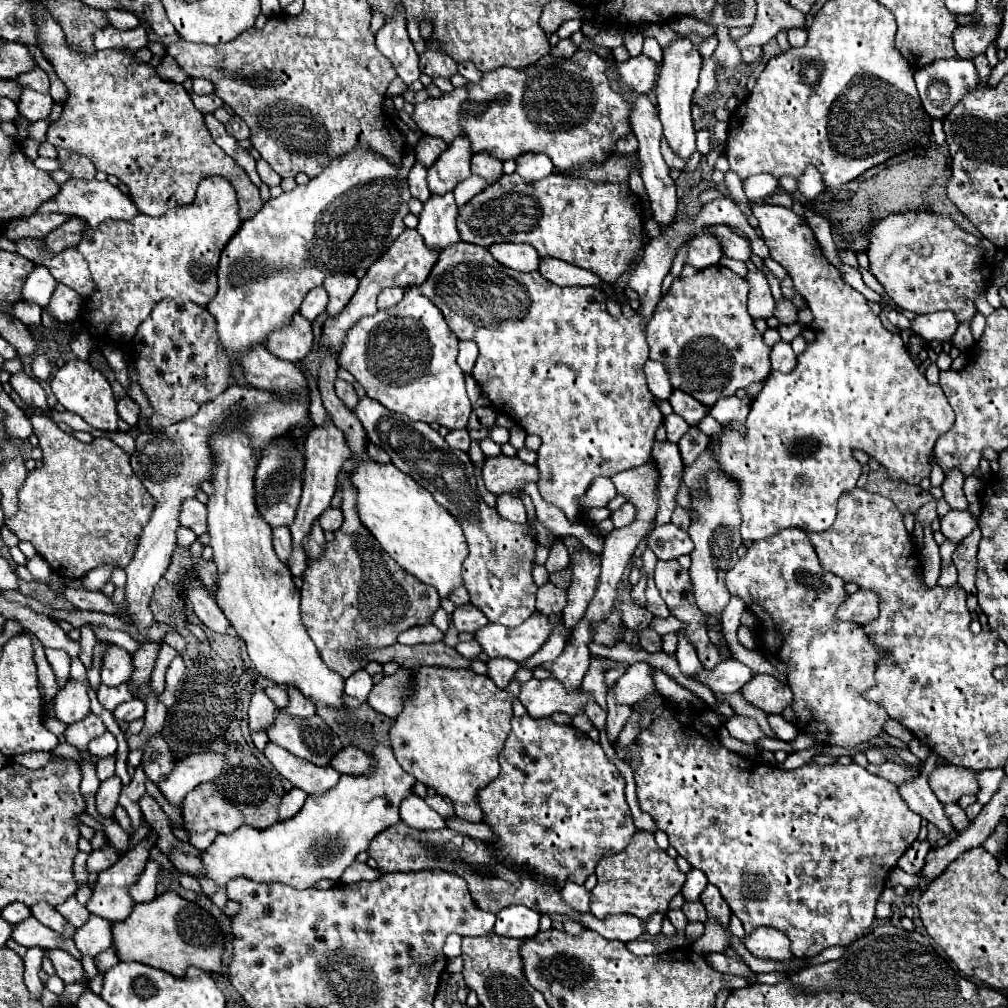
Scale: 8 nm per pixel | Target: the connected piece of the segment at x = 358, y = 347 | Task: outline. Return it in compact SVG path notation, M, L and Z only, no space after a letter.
M408 286L400 304L350 328L338 364L364 386L366 396L388 410L456 430L466 428L472 412L456 354L458 336L448 328L442 312L416 286Z

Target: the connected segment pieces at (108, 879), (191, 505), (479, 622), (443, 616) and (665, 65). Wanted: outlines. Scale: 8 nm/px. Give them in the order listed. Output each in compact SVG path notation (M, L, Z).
M152 834L150 838L144 838L136 848L132 848L128 854L120 856L120 860L118 860L114 866L110 866L110 868L104 870L102 874L98 874L98 884L96 884L94 892L92 892L92 898L90 898L88 906L86 906L92 914L102 916L102 918L106 918L106 920L110 920L110 922L124 920L124 918L130 914L134 902L132 902L132 898L128 896L128 890L130 890L130 886L134 884L134 880L136 880L136 876L140 874L140 870L144 870L144 866L146 866L148 858L150 858L150 856L148 856L148 850L150 850L150 846L156 842L156 838L158 838L156 834Z
M186 500L180 512L180 524L190 528L196 536L202 536L206 532L206 506L198 500Z
M472 604L458 606L452 612L452 620L454 620L458 632L476 632L488 622L488 618L478 608L474 608Z
M440 607L435 612L432 619L432 623L442 632L446 633L449 627L449 620L450 620L450 615Z
M676 36L666 48L662 48L662 52L664 52L664 58L662 58L658 80L656 80L656 100L658 100L660 120L664 126L664 138L682 160L688 160L690 154L696 150L696 132L694 132L690 108L692 108L692 92L698 86L702 58L690 40L680 36Z

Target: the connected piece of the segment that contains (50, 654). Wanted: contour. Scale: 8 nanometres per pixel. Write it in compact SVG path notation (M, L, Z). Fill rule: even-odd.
M44 648L48 663L55 674L59 688L63 688L70 678L71 658L63 650Z

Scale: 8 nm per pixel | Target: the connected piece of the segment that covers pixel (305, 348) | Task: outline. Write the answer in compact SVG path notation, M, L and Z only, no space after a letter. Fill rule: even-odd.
M300 312L292 314L292 324L274 330L264 342L268 352L272 352L276 358L290 362L302 360L312 350L312 344L314 344L312 326L306 318L302 318Z

